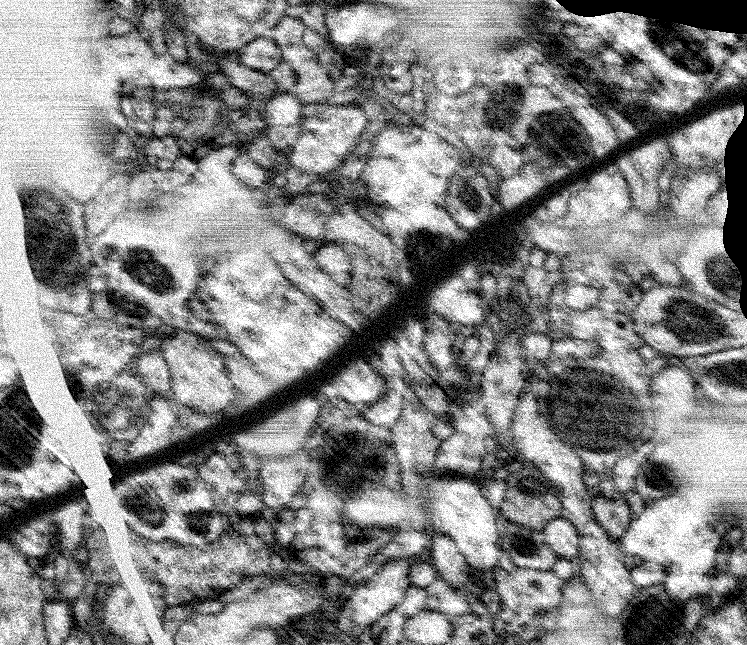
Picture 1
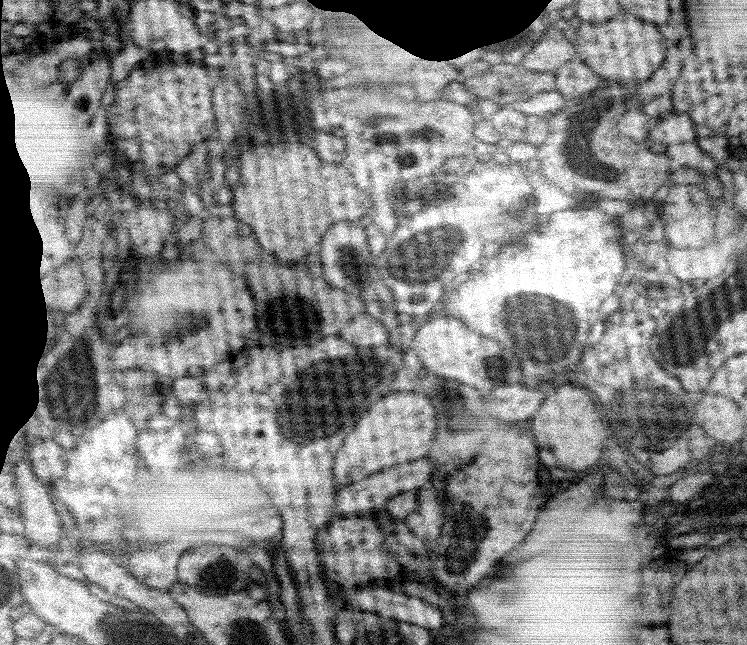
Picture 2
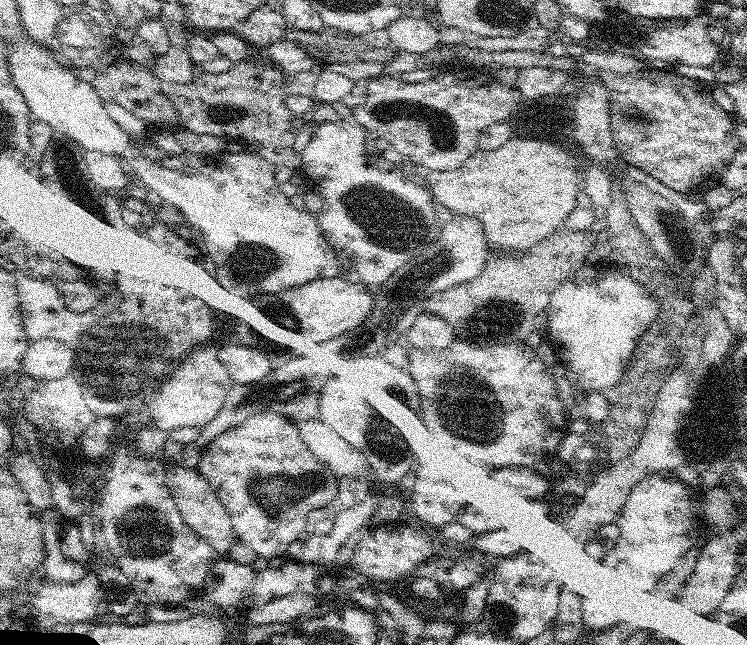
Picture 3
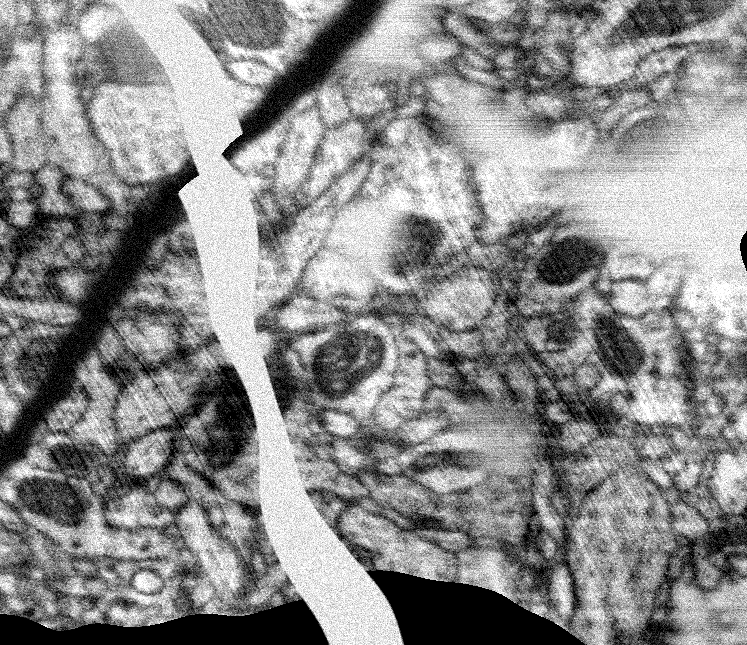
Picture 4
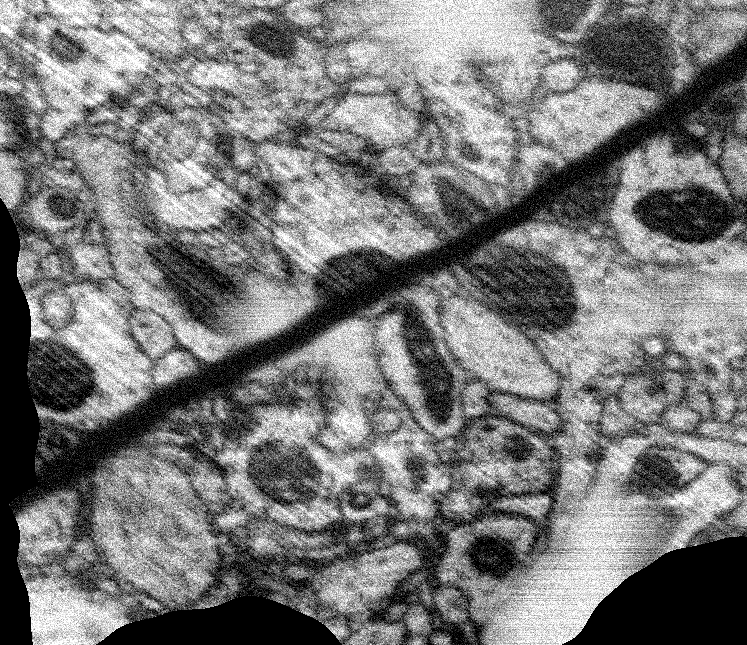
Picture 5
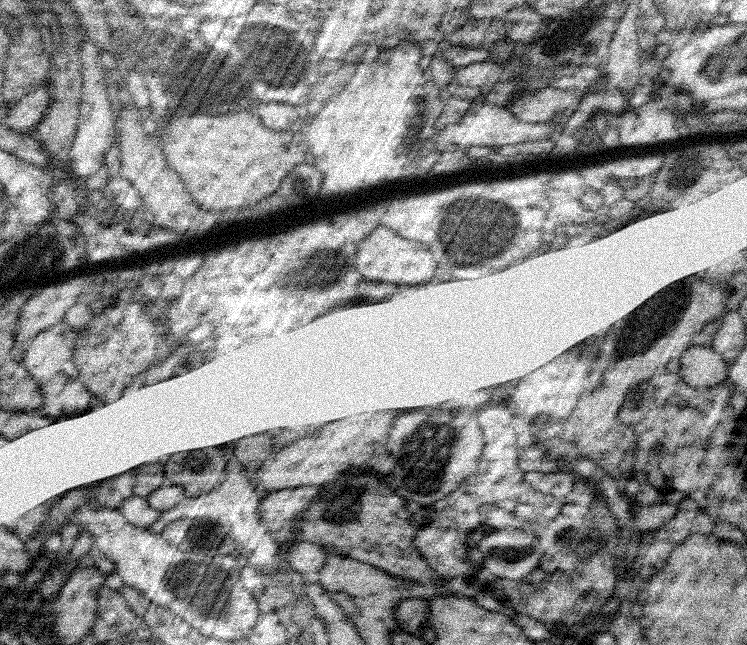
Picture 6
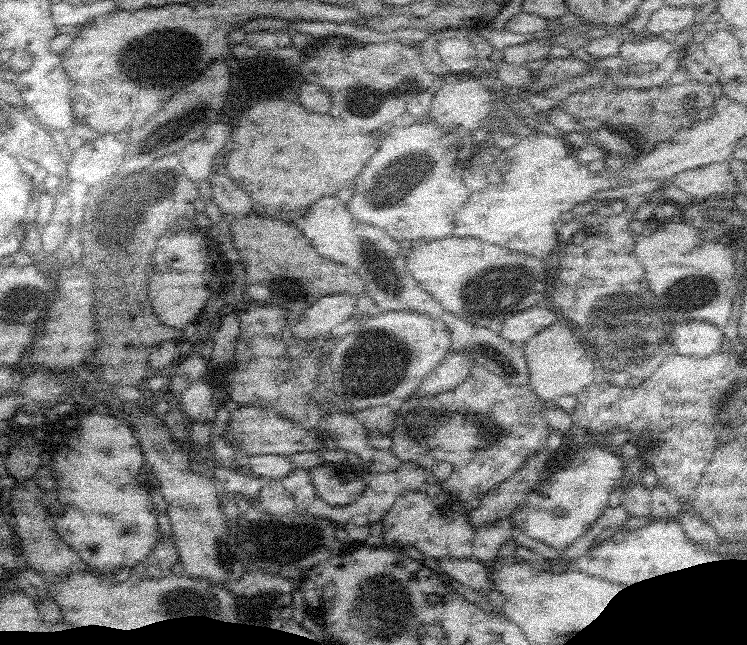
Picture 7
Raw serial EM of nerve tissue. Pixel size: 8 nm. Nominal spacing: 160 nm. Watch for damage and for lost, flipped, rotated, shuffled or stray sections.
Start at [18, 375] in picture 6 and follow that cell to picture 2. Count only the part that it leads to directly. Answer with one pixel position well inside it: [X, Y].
[49, 461]

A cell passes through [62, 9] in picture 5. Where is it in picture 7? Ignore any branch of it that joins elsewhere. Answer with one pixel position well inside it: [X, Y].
[742, 8]

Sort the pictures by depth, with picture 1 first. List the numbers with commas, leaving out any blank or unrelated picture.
1, 4, 6, 5, 2, 3, 7

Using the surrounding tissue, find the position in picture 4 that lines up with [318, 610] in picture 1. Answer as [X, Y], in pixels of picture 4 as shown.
[253, 540]

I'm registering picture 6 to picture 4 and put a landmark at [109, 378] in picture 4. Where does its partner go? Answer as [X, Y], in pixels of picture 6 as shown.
[242, 451]

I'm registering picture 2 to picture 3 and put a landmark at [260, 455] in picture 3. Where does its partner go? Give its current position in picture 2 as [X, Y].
[493, 484]

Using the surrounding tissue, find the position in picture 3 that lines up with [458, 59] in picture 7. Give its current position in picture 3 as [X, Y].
[338, 92]

